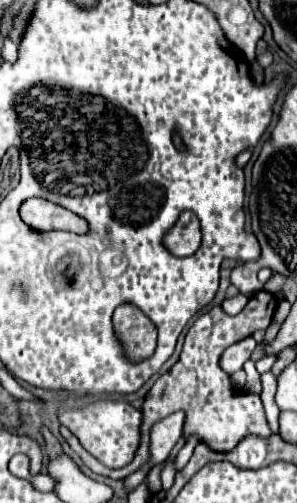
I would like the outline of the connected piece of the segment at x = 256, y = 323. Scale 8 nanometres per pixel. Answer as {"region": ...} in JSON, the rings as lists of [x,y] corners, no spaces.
{"region":[[[257,291],[255,295],[249,297],[249,303],[245,305],[245,309],[235,317],[227,315],[221,307],[211,307],[205,315],[201,315],[197,319],[197,337],[185,337],[179,361],[171,367],[169,373],[161,375],[155,381],[155,385],[151,387],[151,391],[145,397],[145,403],[141,407],[141,411],[143,411],[143,429],[141,429],[143,431],[143,447],[139,447],[135,459],[129,465],[125,465],[121,469],[109,469],[109,467],[101,465],[93,455],[89,455],[67,427],[61,427],[61,435],[65,437],[69,447],[83,459],[83,463],[93,473],[99,473],[99,475],[105,475],[111,479],[125,479],[131,473],[139,471],[151,459],[149,431],[157,421],[165,419],[173,411],[185,411],[187,439],[191,435],[195,435],[197,441],[207,443],[207,447],[211,451],[219,451],[219,453],[231,451],[247,435],[269,437],[271,431],[267,425],[261,397],[255,393],[235,391],[229,375],[219,367],[219,357],[229,345],[253,335],[257,329],[267,329],[273,321],[275,309],[277,309],[277,299],[269,291]]]}

